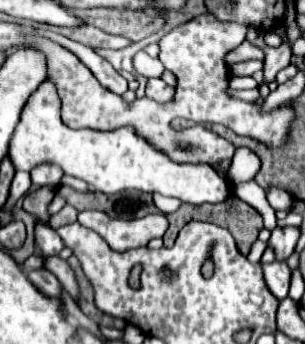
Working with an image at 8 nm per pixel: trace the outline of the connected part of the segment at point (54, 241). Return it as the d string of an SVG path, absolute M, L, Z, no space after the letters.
M37 223L35 245L41 249L43 255L59 255L59 251L65 247L63 239L47 223Z

